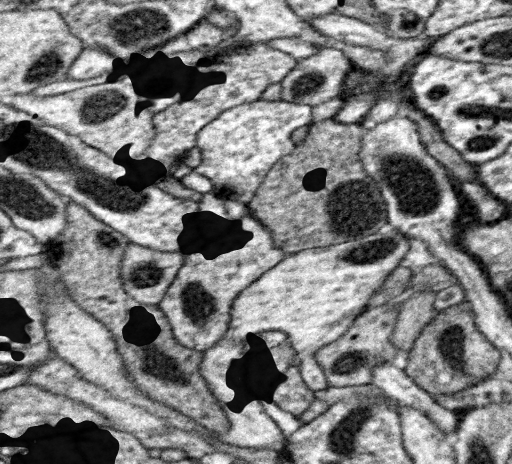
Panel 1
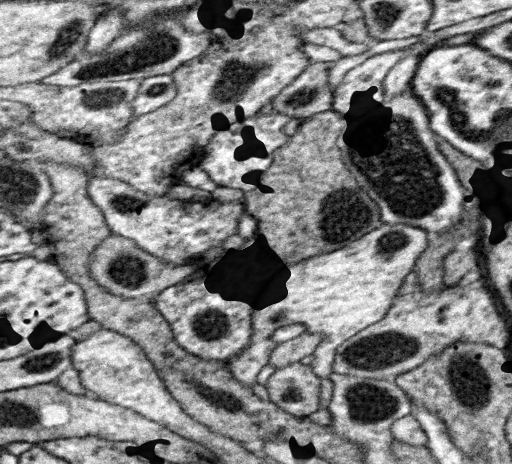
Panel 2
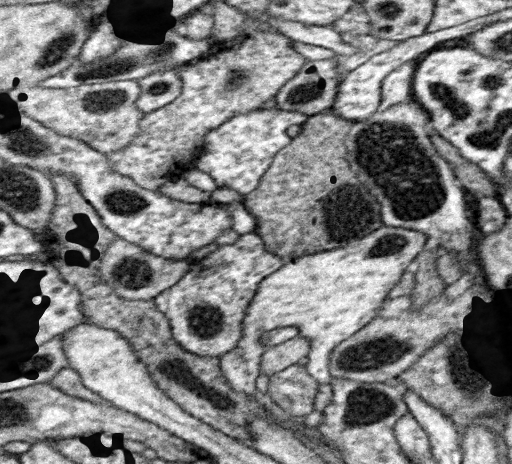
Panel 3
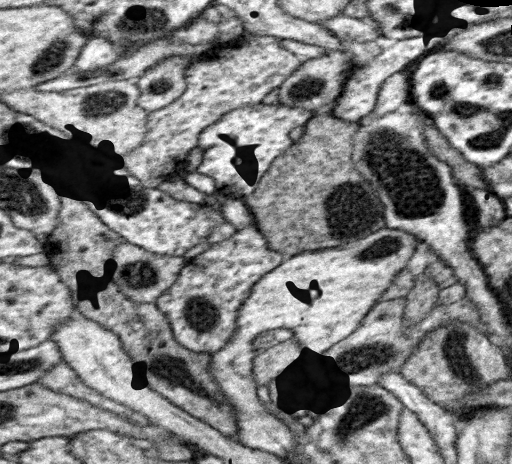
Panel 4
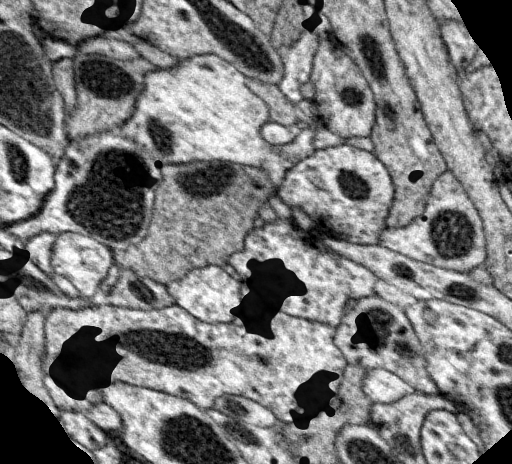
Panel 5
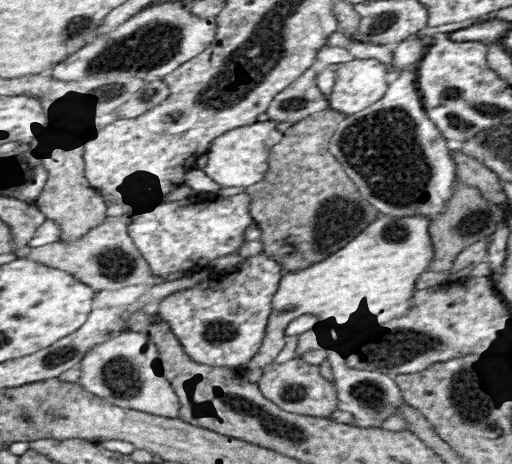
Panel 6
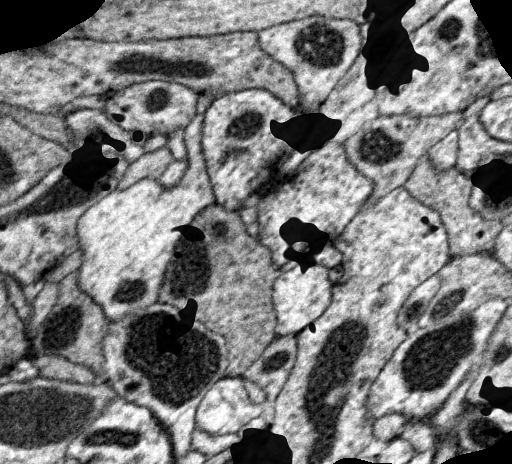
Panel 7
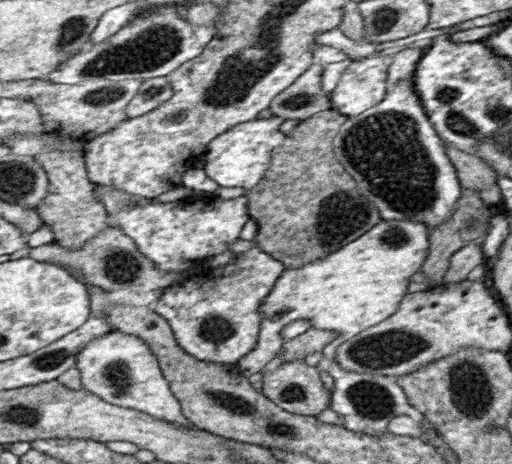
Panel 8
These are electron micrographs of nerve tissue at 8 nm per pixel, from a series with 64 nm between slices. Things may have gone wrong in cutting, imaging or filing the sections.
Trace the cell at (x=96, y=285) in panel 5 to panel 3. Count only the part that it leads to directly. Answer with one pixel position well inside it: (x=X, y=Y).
(x=360, y=95)

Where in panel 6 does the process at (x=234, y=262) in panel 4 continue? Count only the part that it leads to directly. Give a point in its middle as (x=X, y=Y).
(x=222, y=323)

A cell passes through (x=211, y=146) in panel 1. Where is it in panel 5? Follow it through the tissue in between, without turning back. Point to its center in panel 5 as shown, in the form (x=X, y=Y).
(x=211, y=294)

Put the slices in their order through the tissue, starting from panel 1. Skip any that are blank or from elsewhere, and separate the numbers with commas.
1, 4, 3, 2, 8, 6, 7, 5

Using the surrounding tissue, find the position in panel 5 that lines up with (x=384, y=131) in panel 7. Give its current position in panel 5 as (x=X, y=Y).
(x=392, y=323)

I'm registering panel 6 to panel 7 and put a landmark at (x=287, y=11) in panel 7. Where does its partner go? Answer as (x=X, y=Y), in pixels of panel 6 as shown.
(x=139, y=422)

